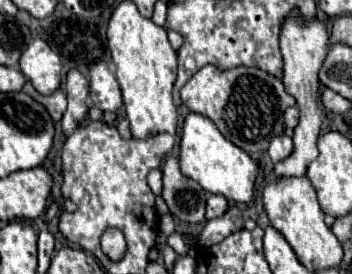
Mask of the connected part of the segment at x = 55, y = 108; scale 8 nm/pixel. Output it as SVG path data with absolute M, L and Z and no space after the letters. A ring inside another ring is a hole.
M27 81L25 87L23 87L23 91L25 91L27 95L31 95L33 99L37 99L41 105L45 105L55 123L61 121L61 117L63 117L63 113L65 113L65 109L67 109L67 93L65 93L65 89L57 89L57 91L51 93L51 95L41 95L41 93L35 91L35 87L31 85L31 81Z

